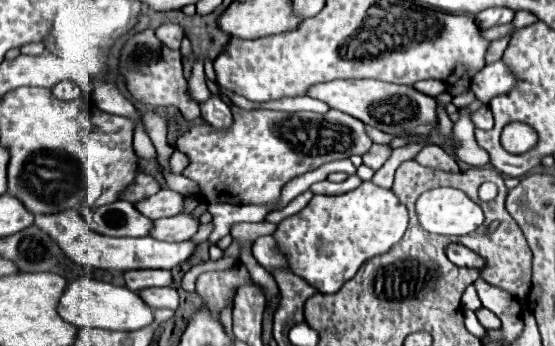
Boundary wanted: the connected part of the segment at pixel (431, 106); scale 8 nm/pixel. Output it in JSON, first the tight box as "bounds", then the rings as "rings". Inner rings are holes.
{"bounds":[308,80,438,168],"rings":[[[334,80],[334,82],[324,82],[324,84],[312,86],[308,90],[308,96],[326,102],[330,108],[336,108],[336,110],[342,110],[342,112],[346,112],[350,116],[356,116],[364,124],[374,126],[374,128],[378,128],[378,130],[382,130],[386,134],[412,138],[414,142],[394,150],[392,162],[396,164],[396,168],[400,166],[400,162],[410,160],[412,156],[416,156],[416,152],[420,152],[424,146],[428,146],[430,144],[430,136],[438,130],[434,98],[418,92],[412,86],[390,84],[390,82],[380,82],[380,80]],[[422,124],[430,124],[432,126],[430,134],[424,134],[424,136],[410,134],[410,130],[414,130],[416,126],[422,126]]]}

